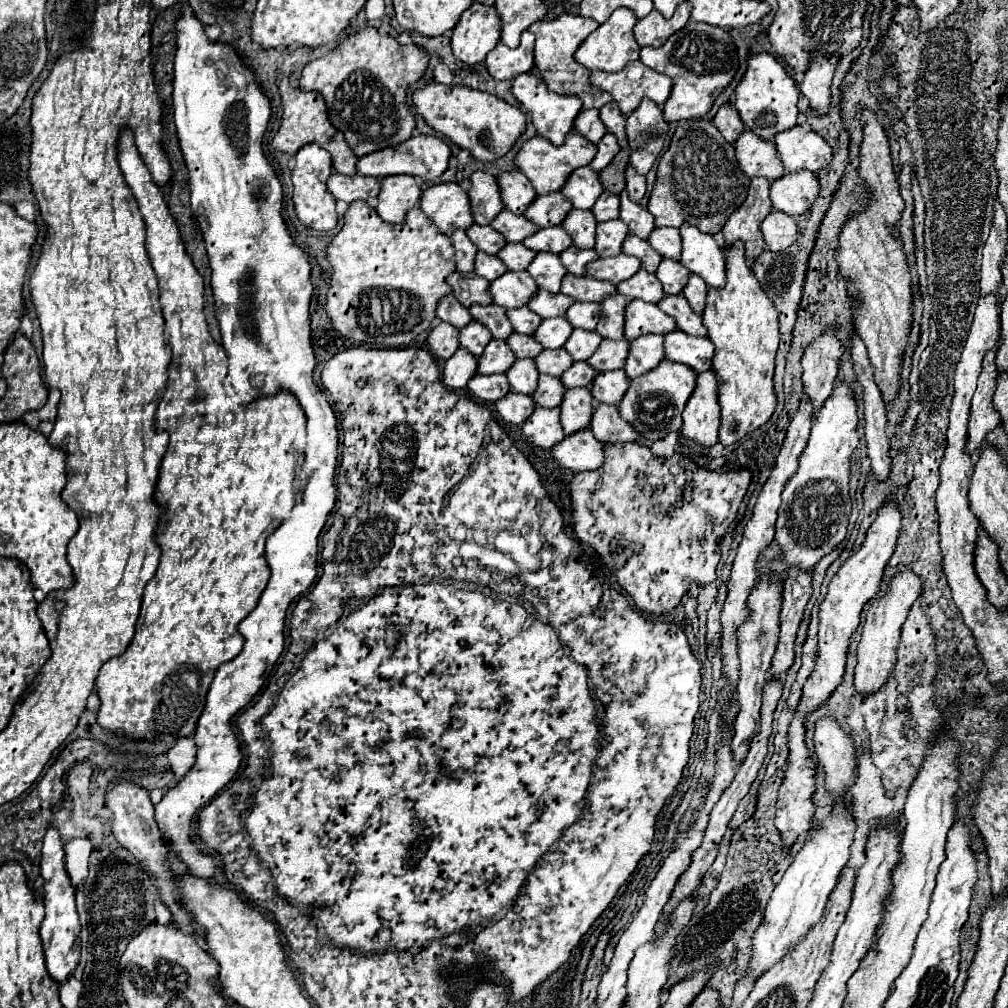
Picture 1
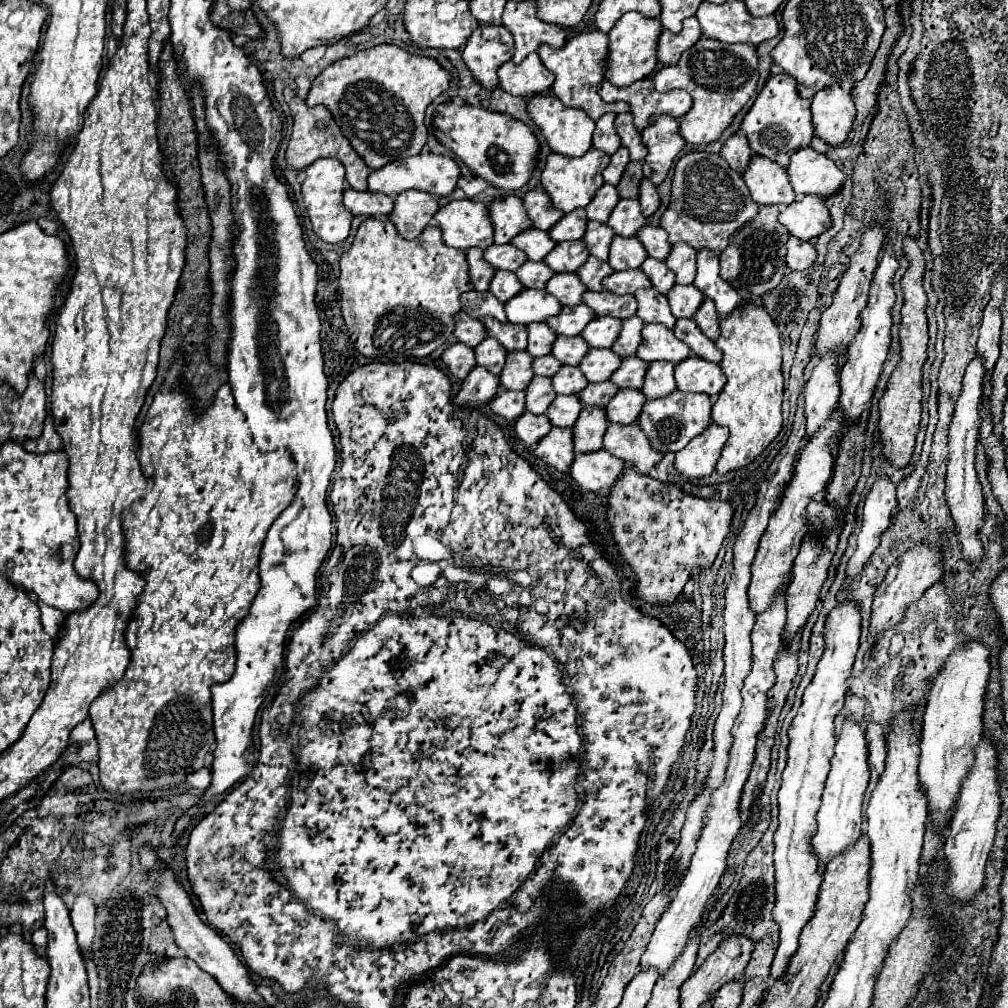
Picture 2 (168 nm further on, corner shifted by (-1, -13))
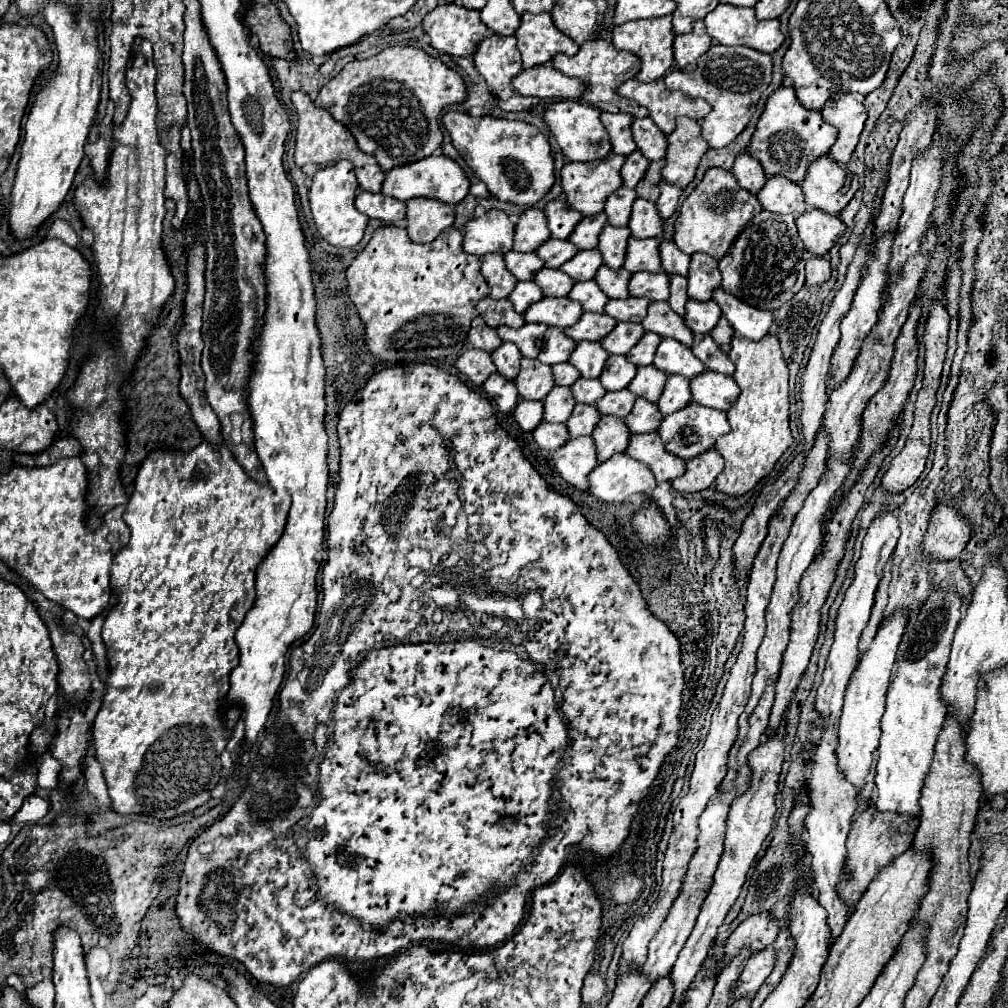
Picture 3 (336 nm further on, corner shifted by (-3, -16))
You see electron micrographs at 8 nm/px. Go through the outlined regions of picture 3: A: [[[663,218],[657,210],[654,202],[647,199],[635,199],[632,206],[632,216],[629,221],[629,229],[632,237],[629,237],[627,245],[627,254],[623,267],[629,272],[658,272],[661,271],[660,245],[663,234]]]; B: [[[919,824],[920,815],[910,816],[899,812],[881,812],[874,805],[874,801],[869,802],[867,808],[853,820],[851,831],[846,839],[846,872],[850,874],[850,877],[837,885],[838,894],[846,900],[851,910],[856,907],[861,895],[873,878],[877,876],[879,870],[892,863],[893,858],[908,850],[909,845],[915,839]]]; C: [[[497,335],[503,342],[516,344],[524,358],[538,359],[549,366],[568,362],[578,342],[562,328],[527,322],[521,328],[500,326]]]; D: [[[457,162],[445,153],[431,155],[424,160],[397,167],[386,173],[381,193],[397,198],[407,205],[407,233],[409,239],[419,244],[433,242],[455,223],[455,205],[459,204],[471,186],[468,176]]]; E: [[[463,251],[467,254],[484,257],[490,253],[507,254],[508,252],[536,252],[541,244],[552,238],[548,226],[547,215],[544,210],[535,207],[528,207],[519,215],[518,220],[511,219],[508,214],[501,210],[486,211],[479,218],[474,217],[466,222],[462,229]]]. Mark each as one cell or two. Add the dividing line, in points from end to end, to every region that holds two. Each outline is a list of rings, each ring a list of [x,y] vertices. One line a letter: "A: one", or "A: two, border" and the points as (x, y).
A: two, border (661, 236), (646, 237), (632, 237)
B: one
C: two, border (549, 326), (543, 334), (543, 344), (537, 354), (538, 358)
D: two, border (406, 203), (416, 195), (425, 195), (454, 205)
E: two, border (515, 220), (514, 235), (513, 250)

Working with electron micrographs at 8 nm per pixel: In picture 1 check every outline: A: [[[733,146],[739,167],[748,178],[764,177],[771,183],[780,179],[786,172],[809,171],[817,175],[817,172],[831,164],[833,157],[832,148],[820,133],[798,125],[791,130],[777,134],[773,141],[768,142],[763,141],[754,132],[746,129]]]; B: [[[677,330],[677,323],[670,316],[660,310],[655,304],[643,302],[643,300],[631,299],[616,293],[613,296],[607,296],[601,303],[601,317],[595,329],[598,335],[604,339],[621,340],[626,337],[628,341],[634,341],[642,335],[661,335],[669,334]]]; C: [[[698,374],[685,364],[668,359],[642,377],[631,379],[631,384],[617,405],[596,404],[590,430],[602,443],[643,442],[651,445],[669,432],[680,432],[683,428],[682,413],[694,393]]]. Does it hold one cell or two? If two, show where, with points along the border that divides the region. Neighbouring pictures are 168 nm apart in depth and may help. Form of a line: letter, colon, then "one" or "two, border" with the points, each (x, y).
A: two, border (773, 141), (780, 161), (786, 171)
B: two, border (631, 299), (624, 310), (624, 336)
C: two, border (617, 405), (621, 416), (642, 437), (642, 441)

